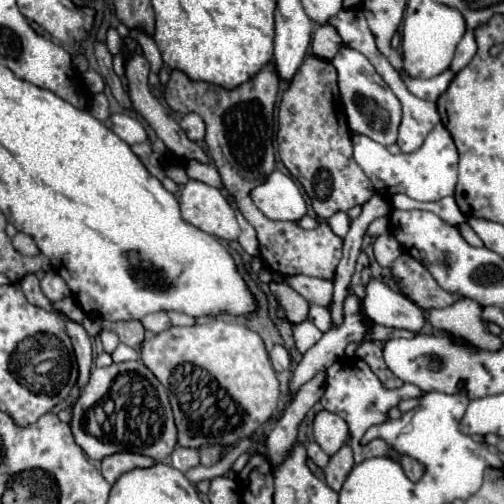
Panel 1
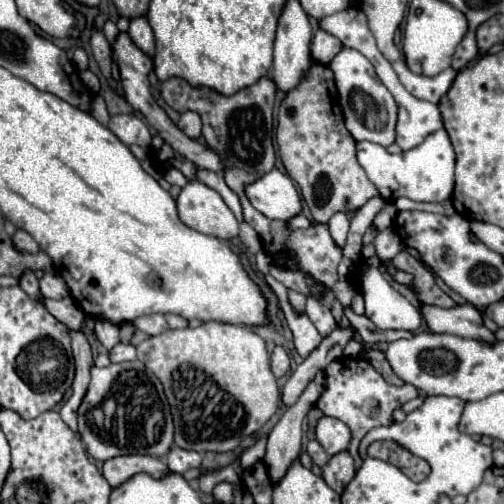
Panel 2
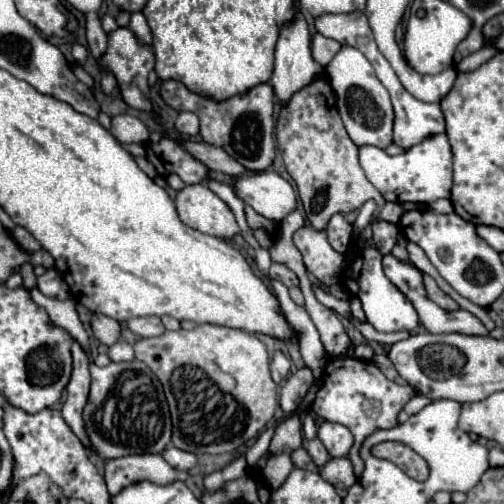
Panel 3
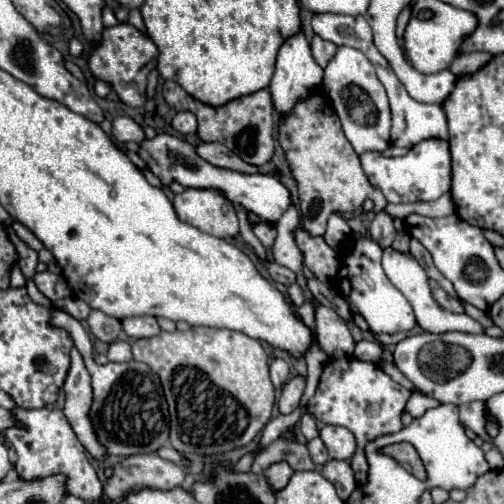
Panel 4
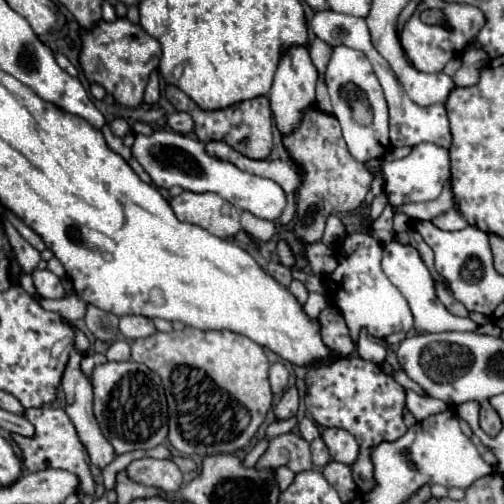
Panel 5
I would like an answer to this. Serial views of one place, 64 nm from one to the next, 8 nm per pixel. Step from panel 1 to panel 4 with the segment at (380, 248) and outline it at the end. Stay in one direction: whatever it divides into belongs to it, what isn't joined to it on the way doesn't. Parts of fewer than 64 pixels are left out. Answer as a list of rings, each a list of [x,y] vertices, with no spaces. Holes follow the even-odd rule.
[[[378,212],[372,220],[372,226],[370,226],[370,236],[382,246],[382,248],[388,248],[394,240],[394,226],[392,226],[392,216],[388,216],[388,212]]]

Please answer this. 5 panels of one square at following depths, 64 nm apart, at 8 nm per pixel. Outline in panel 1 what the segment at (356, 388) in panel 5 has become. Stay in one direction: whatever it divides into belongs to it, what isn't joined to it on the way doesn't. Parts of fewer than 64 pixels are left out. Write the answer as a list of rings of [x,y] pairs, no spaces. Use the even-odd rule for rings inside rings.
[[[342,358],[338,362],[334,362],[330,368],[328,368],[328,378],[326,378],[326,390],[324,390],[324,396],[320,398],[320,404],[324,410],[328,412],[336,412],[350,428],[350,448],[354,450],[354,460],[356,464],[360,462],[360,452],[358,452],[358,446],[364,432],[370,428],[370,426],[376,426],[376,424],[382,424],[388,420],[388,410],[398,406],[400,400],[406,400],[406,398],[420,398],[422,396],[422,390],[414,384],[404,384],[402,388],[384,388],[384,384],[380,382],[380,378],[368,368],[368,364],[364,364],[364,360],[360,358]]]

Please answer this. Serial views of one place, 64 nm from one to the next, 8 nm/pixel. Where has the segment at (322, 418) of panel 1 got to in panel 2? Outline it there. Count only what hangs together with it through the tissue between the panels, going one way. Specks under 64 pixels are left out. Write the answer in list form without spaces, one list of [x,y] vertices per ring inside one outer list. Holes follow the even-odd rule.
[[[320,418],[316,424],[316,440],[324,446],[328,456],[344,452],[352,440],[350,428],[336,418]]]

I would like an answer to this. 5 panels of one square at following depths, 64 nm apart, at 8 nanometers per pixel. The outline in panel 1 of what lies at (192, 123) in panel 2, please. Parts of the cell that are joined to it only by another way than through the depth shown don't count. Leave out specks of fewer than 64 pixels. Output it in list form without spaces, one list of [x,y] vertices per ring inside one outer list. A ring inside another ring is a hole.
[[[188,112],[188,114],[180,120],[180,126],[182,126],[184,132],[188,134],[188,138],[194,140],[194,142],[198,142],[198,140],[204,138],[204,120],[202,120],[198,114]]]

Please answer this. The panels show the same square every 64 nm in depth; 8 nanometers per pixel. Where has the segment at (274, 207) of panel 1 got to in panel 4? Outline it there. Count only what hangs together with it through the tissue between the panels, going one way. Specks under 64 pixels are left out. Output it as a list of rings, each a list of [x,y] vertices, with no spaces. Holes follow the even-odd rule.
[[[162,132],[152,140],[142,140],[138,156],[148,164],[150,172],[158,176],[164,186],[178,182],[184,188],[218,190],[230,202],[242,206],[246,212],[254,212],[260,220],[266,222],[276,222],[290,206],[290,192],[274,174],[242,174],[242,172],[232,172],[228,168],[216,168],[214,164],[208,164],[208,160],[196,156],[196,146],[188,144],[186,140],[180,140],[174,134]]]

